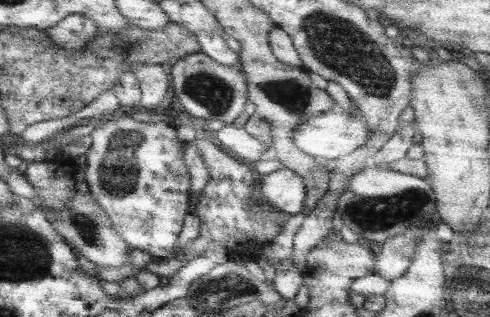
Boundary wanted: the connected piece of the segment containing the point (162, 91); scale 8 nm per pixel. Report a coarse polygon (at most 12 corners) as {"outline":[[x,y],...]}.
{"outline":[[160,64],[131,70],[141,86],[142,106],[161,108],[170,76]]}

